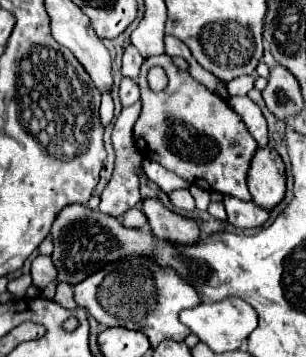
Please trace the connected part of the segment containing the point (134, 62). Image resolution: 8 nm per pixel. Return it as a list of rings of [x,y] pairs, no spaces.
[[[129,45],[129,47],[125,49],[125,53],[123,53],[123,69],[121,69],[123,77],[129,77],[129,79],[135,81],[137,75],[139,75],[139,67],[141,67],[141,63],[143,63],[141,53],[137,51],[135,45]]]

